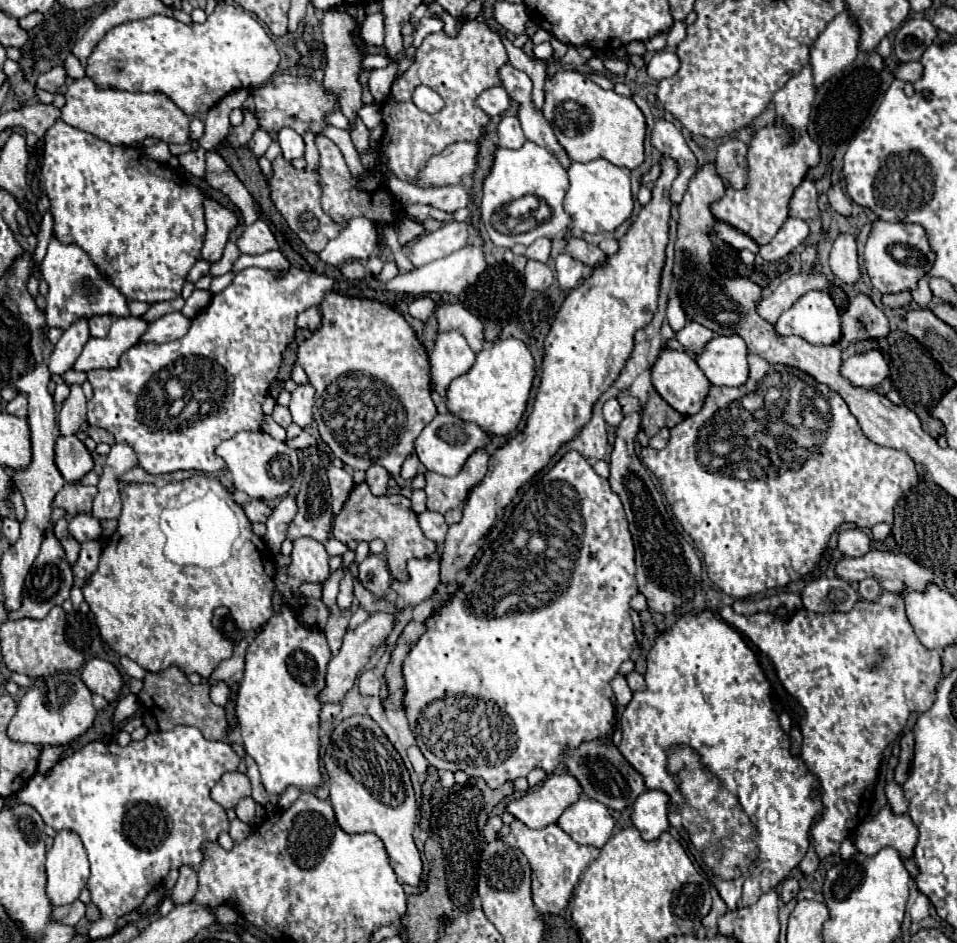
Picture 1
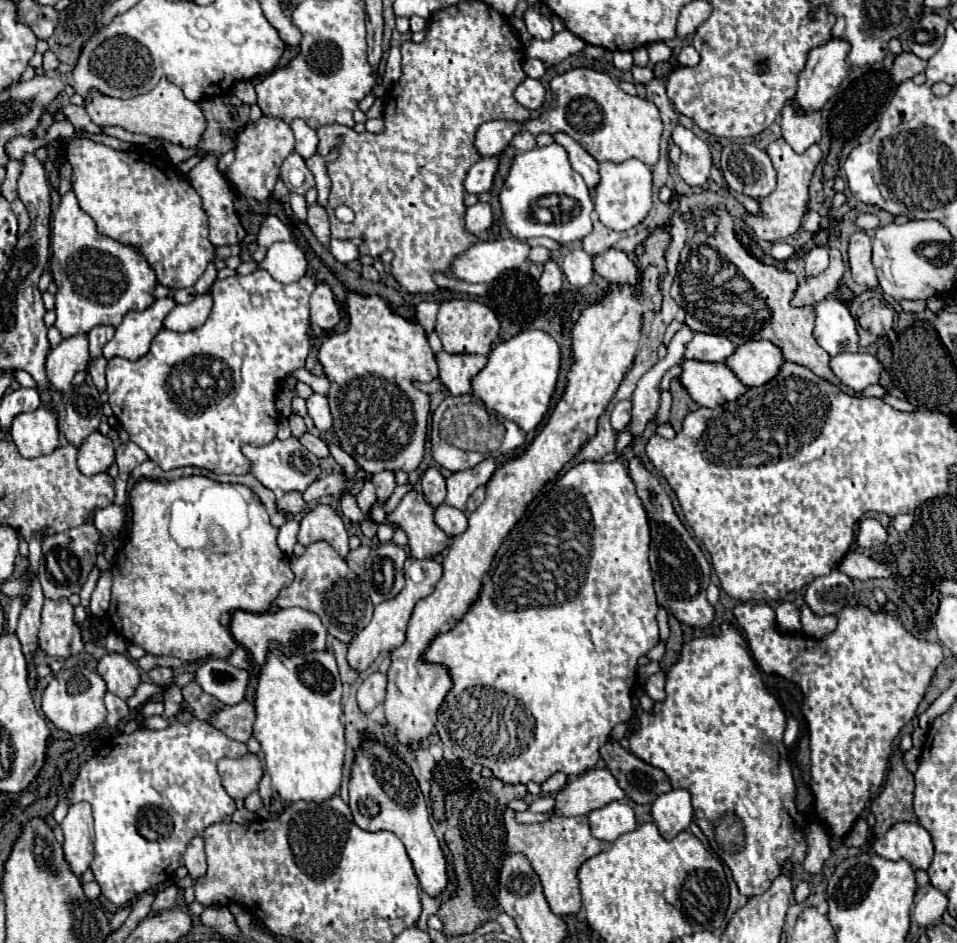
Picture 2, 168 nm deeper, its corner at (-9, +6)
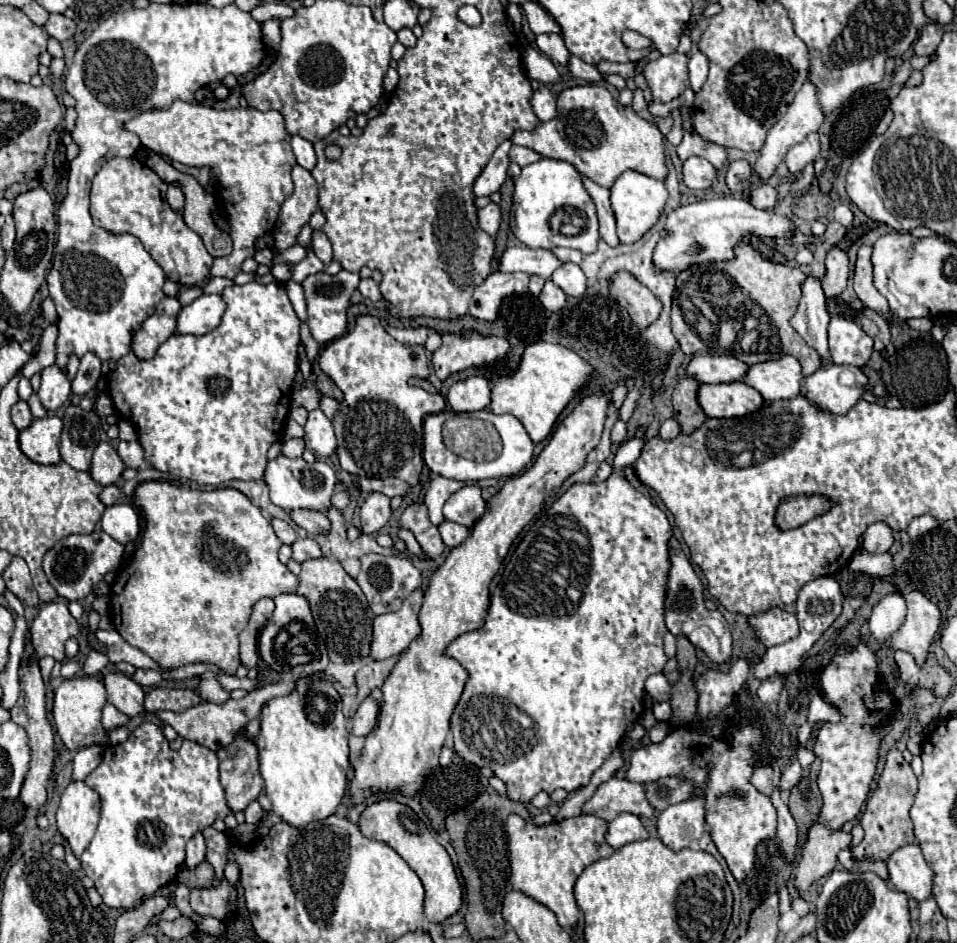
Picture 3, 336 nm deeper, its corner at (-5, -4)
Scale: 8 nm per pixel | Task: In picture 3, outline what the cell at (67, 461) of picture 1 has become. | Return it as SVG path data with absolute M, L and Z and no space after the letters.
M100 444L100 446L96 448L94 458L92 458L90 476L92 476L100 486L116 484L124 470L126 470L126 466L124 466L122 458L116 454L116 448L112 448L110 444Z

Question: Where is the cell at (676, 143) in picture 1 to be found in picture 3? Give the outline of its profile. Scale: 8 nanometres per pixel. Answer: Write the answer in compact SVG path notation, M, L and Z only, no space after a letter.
M692 156L684 162L684 182L692 190L706 190L716 178L716 168L698 156Z

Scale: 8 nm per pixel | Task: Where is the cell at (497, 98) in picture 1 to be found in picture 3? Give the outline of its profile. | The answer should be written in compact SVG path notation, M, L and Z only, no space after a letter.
M540 86L534 96L532 96L532 108L536 112L536 116L546 122L552 120L556 116L556 96L550 92L548 86Z

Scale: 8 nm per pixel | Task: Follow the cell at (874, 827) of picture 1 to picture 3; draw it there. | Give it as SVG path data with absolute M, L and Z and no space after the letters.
M908 844L888 858L890 884L916 902L932 898L932 870L918 844Z

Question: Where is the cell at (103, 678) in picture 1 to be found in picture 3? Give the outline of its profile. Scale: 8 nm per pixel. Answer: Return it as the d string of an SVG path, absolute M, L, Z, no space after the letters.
M110 672L104 676L108 702L114 704L126 716L136 716L144 710L144 690L132 678L122 672Z

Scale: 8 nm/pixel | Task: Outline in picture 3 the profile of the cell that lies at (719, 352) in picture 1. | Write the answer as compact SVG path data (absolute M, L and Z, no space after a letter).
M794 356L754 364L744 378L748 386L756 388L770 402L796 398L800 394L802 380L802 366Z

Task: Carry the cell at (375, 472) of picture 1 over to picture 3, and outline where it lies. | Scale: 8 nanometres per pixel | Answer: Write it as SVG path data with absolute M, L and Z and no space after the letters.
M372 492L366 496L362 508L360 508L360 522L362 522L362 532L372 534L378 532L388 520L390 520L390 498L380 492Z

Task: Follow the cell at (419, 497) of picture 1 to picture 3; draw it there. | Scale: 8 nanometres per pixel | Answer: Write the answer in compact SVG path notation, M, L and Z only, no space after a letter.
M434 476L428 484L426 496L424 496L424 504L428 508L430 514L430 522L434 526L440 526L440 522L444 522L442 516L442 506L448 500L450 494L454 494L456 490L460 490L464 486L464 482L460 480L452 480L452 478L444 478L444 476Z

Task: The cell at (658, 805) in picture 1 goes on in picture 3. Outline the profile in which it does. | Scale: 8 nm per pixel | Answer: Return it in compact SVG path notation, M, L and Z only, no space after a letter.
M707 781L702 784L701 793L694 800L672 804L660 812L658 834L670 850L678 852L682 848L696 848L706 832L704 790L707 784Z

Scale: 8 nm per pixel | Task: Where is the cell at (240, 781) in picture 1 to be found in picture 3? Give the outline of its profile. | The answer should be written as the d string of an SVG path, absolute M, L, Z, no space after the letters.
M244 728L232 744L220 748L216 754L220 760L220 782L224 786L228 806L232 812L244 810L264 790L258 748L254 740L248 740Z

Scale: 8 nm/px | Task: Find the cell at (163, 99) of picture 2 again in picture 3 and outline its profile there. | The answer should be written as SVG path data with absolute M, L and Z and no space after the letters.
M176 100L168 110L144 112L126 122L124 128L136 132L144 146L174 162L210 168L210 174L218 182L218 196L226 208L223 212L227 214L234 244L230 256L214 260L212 272L215 277L232 280L240 272L242 262L254 256L256 240L276 226L280 206L294 190L290 172L296 166L296 158L282 114L278 110L260 112L250 106L216 110Z

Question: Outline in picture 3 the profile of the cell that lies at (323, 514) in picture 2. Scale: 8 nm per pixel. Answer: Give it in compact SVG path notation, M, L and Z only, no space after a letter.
M298 538L294 544L292 544L292 558L296 562L304 562L308 558L322 558L322 550L320 546L316 544L316 540L310 540L310 538Z

